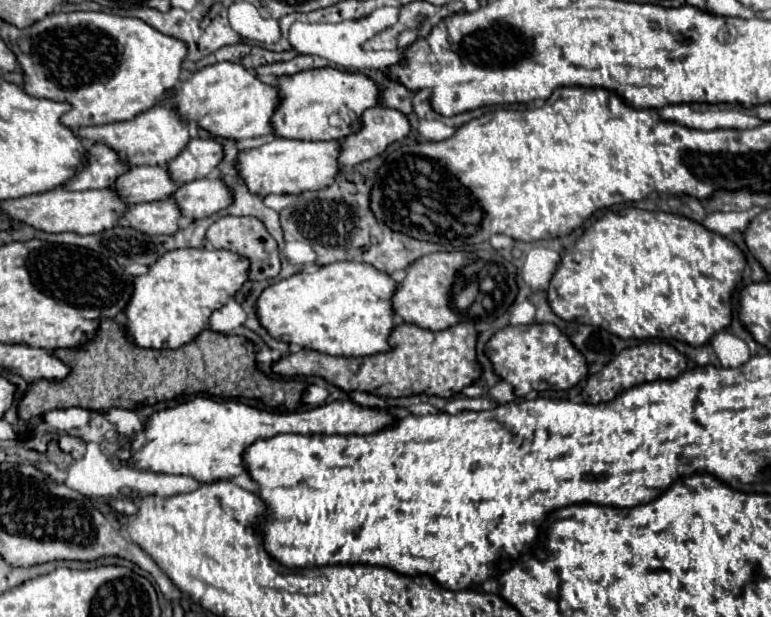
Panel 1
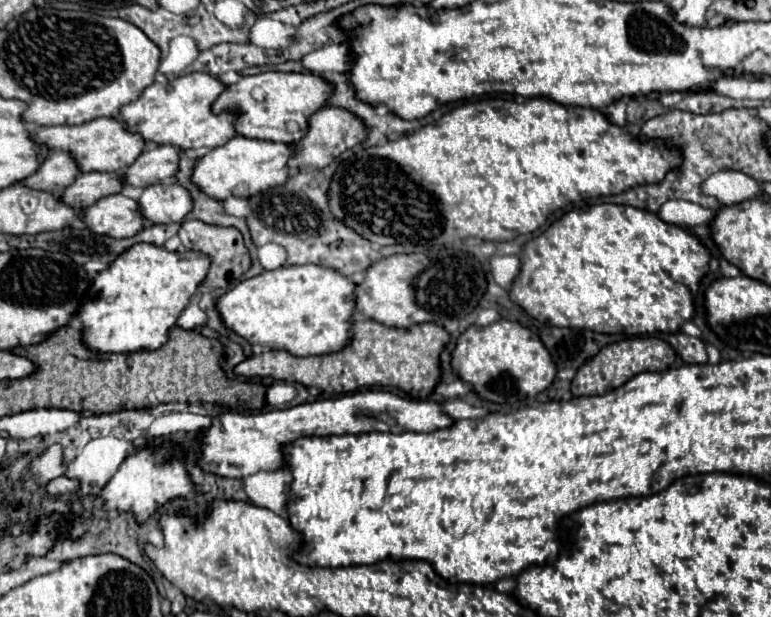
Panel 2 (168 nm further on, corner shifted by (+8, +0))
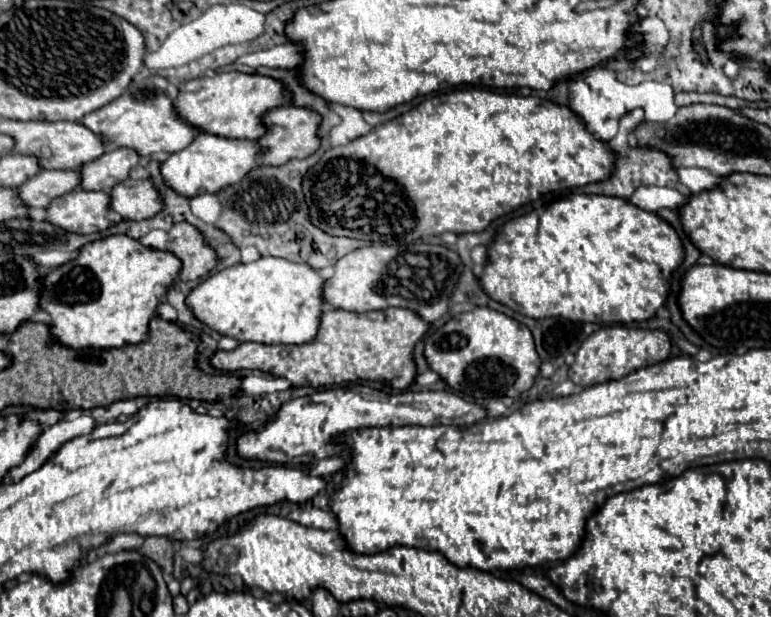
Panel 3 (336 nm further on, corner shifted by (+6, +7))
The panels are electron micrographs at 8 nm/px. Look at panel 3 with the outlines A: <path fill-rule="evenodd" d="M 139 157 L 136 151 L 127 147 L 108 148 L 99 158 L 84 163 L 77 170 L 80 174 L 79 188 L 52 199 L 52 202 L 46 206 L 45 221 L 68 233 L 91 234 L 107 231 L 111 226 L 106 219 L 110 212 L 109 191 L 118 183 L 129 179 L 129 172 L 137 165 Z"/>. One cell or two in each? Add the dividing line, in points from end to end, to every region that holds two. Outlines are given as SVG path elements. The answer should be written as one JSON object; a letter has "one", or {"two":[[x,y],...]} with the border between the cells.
{"A":{"two":[[78,188],[93,190],[108,192]]}}

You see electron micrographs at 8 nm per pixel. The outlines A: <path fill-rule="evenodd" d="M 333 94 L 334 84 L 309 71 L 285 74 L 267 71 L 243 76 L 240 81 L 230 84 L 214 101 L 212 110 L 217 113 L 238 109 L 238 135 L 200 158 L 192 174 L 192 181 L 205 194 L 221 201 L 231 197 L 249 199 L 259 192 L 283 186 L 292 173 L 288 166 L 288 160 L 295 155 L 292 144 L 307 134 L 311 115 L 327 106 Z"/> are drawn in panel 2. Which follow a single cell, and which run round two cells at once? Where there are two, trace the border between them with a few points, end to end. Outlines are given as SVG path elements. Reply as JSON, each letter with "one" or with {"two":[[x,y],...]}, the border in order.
{"A":{"two":[[238,135],[241,134],[269,141],[284,141],[291,145]]}}

